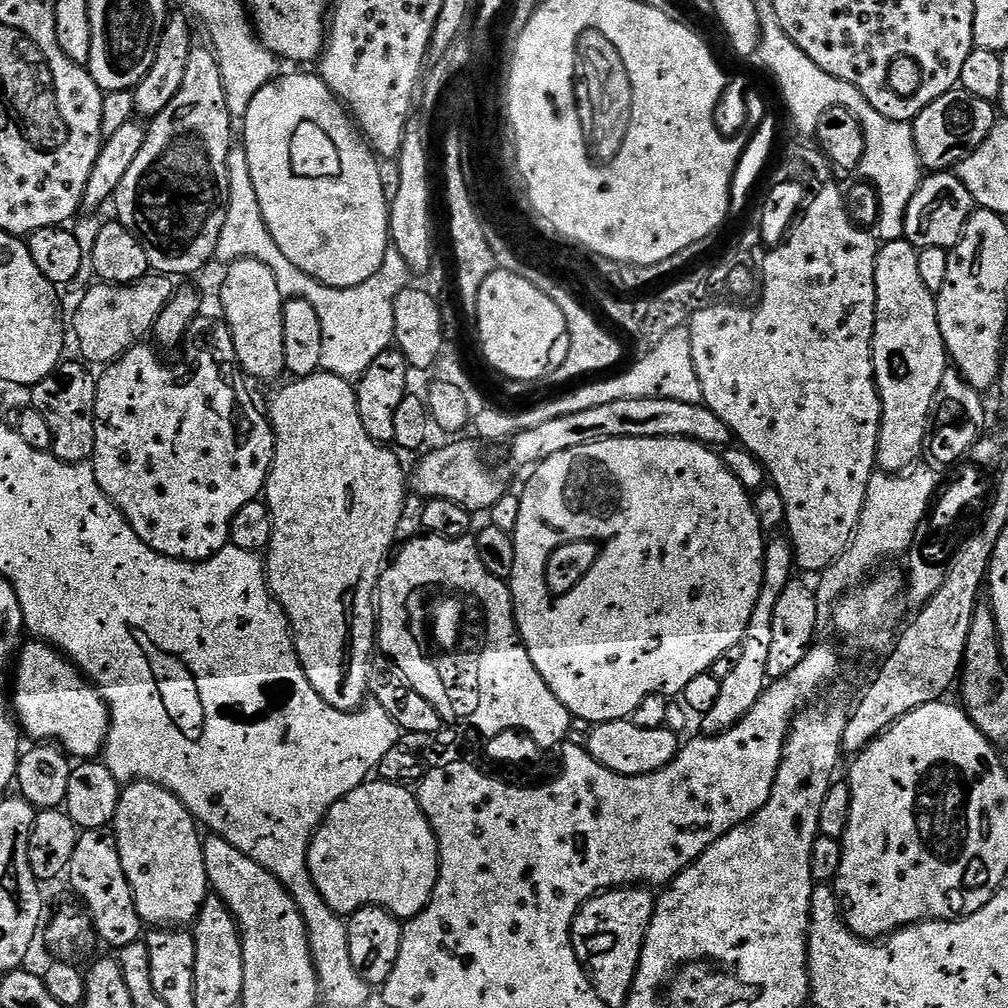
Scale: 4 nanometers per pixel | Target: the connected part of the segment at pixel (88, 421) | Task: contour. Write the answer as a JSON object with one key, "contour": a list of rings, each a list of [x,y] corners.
{"contour":[[[62,362],[42,382],[33,384],[30,389],[31,407],[46,418],[46,423],[50,425],[50,434],[52,435],[52,455],[57,456],[62,462],[67,464],[83,464],[91,461],[94,450],[96,449],[96,381],[95,375],[91,376],[87,372],[89,369],[83,363],[68,364]]]}

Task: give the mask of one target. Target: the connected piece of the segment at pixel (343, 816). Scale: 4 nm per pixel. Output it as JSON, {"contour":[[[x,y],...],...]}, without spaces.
{"contour":[[[376,778],[358,785],[330,806],[320,829],[312,835],[308,847],[308,869],[326,906],[330,906],[330,910],[337,912],[341,918],[347,918],[366,906],[378,906],[407,922],[432,900],[434,886],[440,877],[440,851],[434,830],[420,809],[417,793],[411,787],[389,784]]]}

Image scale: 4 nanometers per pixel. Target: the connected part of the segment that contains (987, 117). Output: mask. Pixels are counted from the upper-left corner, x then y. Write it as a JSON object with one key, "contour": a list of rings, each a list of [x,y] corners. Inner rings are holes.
{"contour":[[[959,86],[942,94],[942,98],[930,102],[930,106],[926,106],[926,110],[911,121],[921,165],[929,173],[955,169],[971,152],[978,150],[978,146],[982,146],[984,139],[992,133],[997,119],[998,112],[993,101],[974,98],[974,94]]]}

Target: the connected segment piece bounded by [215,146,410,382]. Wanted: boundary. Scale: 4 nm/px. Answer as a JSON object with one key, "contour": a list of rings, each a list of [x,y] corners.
{"contour":[[[234,146],[228,155],[228,209],[222,234],[218,234],[218,246],[215,259],[231,262],[233,260],[257,260],[267,266],[278,281],[278,291],[285,300],[305,300],[314,306],[318,313],[318,322],[322,326],[322,362],[323,371],[334,374],[349,382],[359,381],[370,370],[370,362],[378,354],[393,347],[394,334],[394,298],[409,287],[410,271],[400,253],[390,250],[384,256],[382,266],[367,280],[358,286],[349,288],[327,288],[318,282],[306,270],[298,270],[270,234],[266,218],[262,218],[262,206],[258,206],[258,194],[254,191],[254,178],[250,178],[250,162],[246,158],[243,146]]]}

